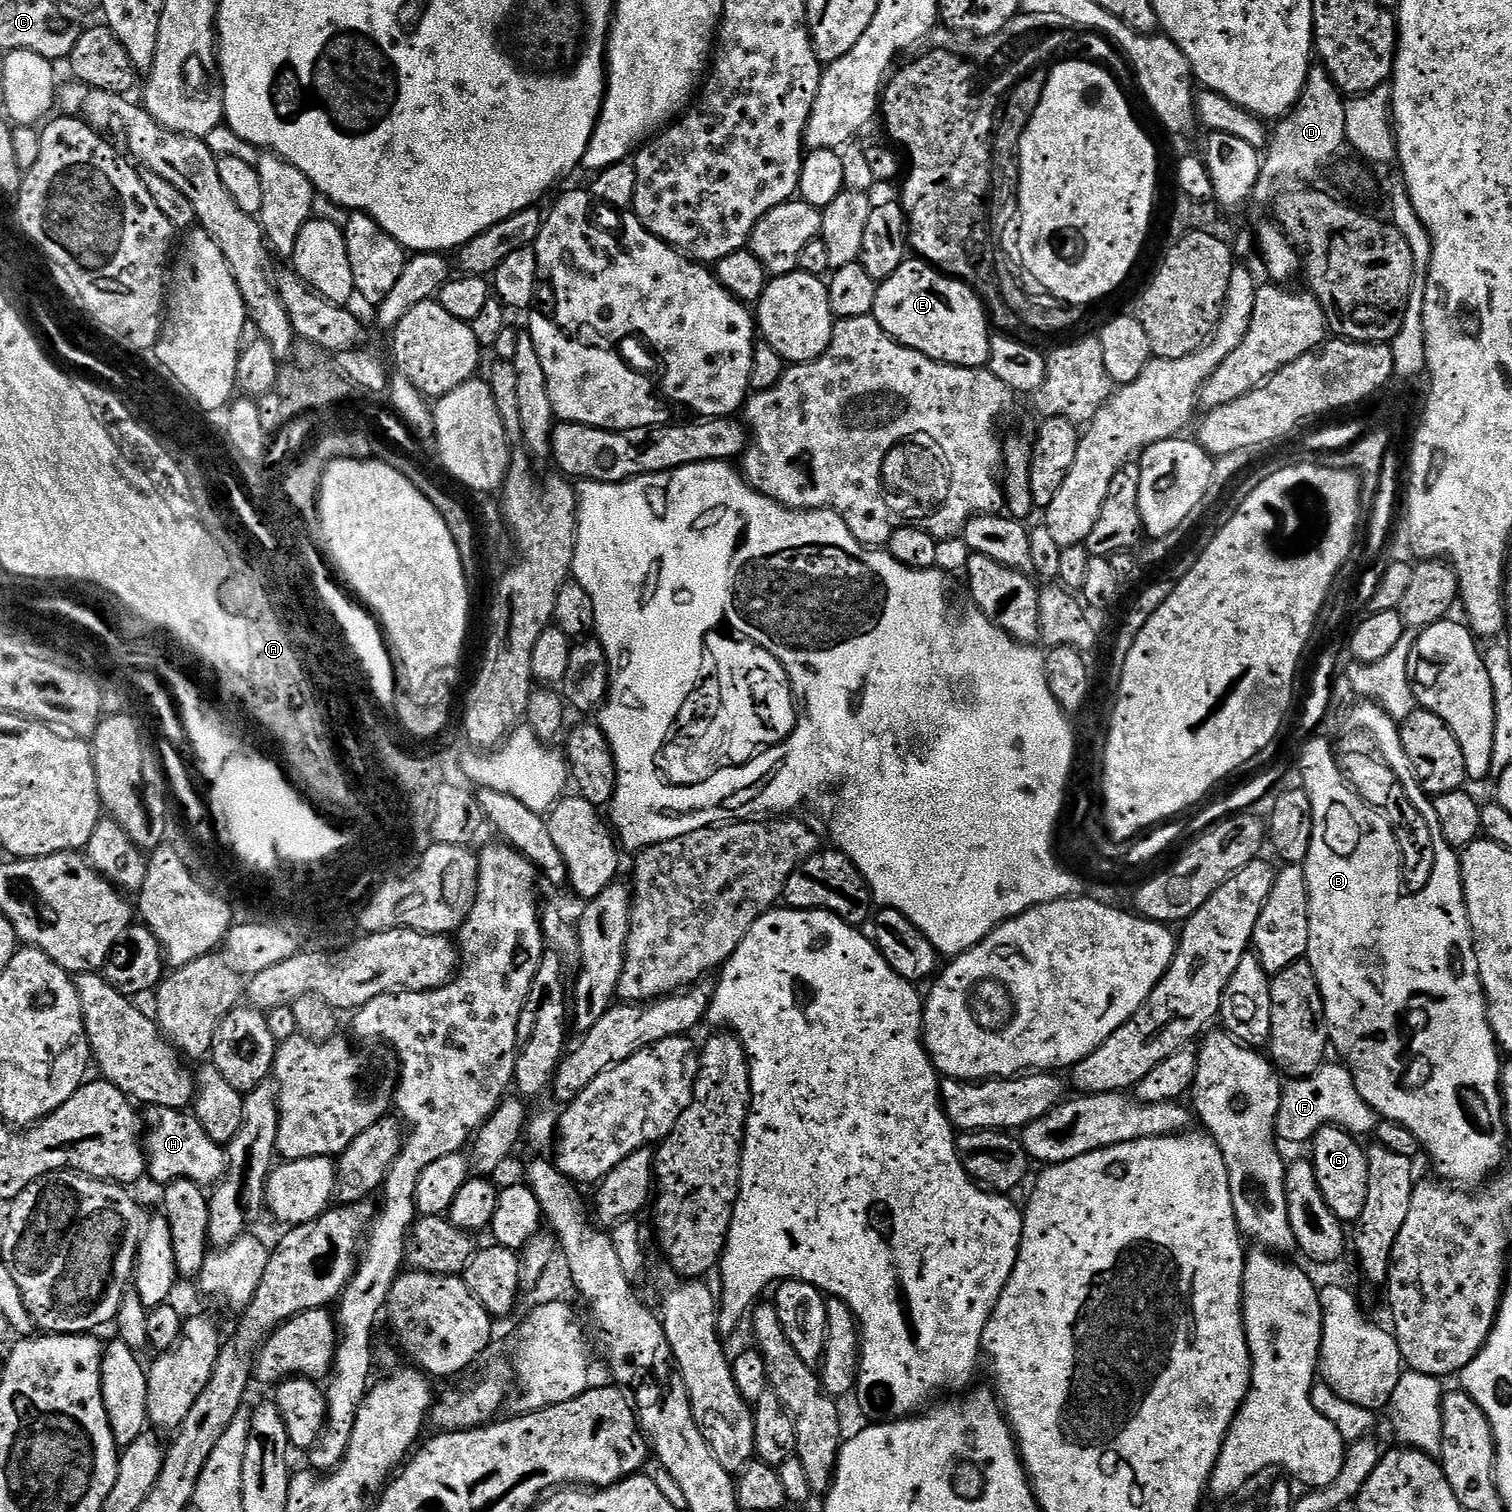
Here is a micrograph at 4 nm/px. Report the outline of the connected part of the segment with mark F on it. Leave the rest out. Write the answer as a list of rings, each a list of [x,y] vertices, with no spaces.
[[[1328,1060],[1314,1074],[1289,1079],[1281,1087],[1275,1130],[1281,1143],[1305,1145],[1323,1127],[1343,1128],[1353,1136],[1362,1138],[1364,1134],[1371,1135],[1379,1121],[1379,1116],[1359,1094],[1357,1083],[1347,1065]]]

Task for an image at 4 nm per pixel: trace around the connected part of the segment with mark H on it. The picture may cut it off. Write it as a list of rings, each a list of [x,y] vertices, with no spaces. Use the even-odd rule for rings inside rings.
[[[158,1108],[149,1113],[146,1116],[150,1125],[146,1132],[147,1175],[153,1176],[160,1186],[167,1186],[173,1180],[193,1180],[201,1186],[219,1184],[228,1170],[227,1151],[210,1138],[195,1115],[175,1108]]]

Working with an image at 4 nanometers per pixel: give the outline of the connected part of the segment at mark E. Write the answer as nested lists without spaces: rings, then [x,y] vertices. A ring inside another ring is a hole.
[[[905,259],[901,268],[890,274],[890,278],[879,281],[872,307],[872,316],[878,326],[882,326],[882,330],[886,330],[886,334],[902,346],[918,350],[931,360],[953,364],[959,368],[985,367],[990,358],[993,333],[988,332],[988,316],[984,313],[983,302],[971,292],[973,289],[963,280],[937,270],[932,264],[930,266],[912,259]]]

